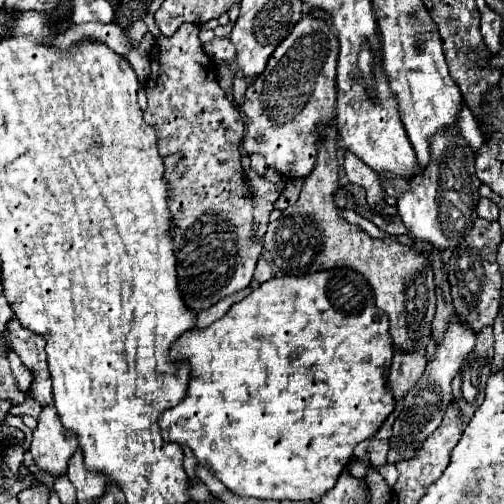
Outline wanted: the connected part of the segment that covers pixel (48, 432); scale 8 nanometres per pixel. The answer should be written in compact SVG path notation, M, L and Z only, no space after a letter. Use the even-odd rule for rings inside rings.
M43 406L29 450L37 466L45 468L45 472L51 472L53 476L65 474L67 462L77 446L77 436L61 424L55 406Z

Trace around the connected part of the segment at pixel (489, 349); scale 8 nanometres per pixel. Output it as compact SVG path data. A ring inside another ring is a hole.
M485 326L479 334L477 334L477 344L473 348L473 352L467 356L465 364L461 366L461 372L453 378L453 398L455 404L461 408L463 412L463 420L469 422L469 418L475 414L479 402L483 400L483 390L491 372L491 360L493 360L493 326ZM463 380L469 380L471 384L475 384L475 388L479 390L477 398L473 404L465 402L465 398L461 396L461 384Z

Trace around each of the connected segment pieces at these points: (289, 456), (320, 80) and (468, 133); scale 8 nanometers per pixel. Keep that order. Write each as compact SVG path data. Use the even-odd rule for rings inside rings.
M333 268L333 270L323 270L307 276L281 276L261 284L257 290L253 290L253 294L233 304L231 310L221 320L215 320L211 326L187 330L173 344L171 354L187 356L191 364L189 390L187 396L175 408L169 408L161 414L159 426L163 438L167 442L189 446L197 462L201 466L207 466L237 496L253 496L261 500L299 500L299 502L319 500L325 492L329 492L335 486L339 474L343 472L343 468L349 464L353 456L353 448L359 442L375 436L381 424L385 422L385 418L395 410L393 392L387 386L387 372L393 358L389 318L373 304L373 298L375 296L369 282L351 268Z
M309 14L303 16L299 24L295 24L289 38L285 38L277 50L271 54L269 64L263 74L253 78L253 82L247 86L247 92L243 96L241 112L245 116L245 136L243 136L243 148L247 154L263 154L267 166L275 168L285 178L305 178L315 164L317 158L317 136L319 128L317 124L321 120L329 122L335 116L335 68L337 68L337 54L339 44L333 28L325 20L311 18ZM257 136L263 136L263 142L257 142Z
M463 102L461 112L459 112L459 128L461 128L461 134L465 134L465 138L469 138L473 150L479 150L485 144L481 130L479 130L475 118L473 118L473 112L467 108L465 102Z

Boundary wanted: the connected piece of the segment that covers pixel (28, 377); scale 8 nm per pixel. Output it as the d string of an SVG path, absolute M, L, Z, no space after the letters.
M9 352L9 362L11 362L11 368L13 368L13 376L15 376L15 380L17 380L17 386L19 386L23 392L29 390L29 384L33 382L33 372L31 372L31 368L27 368L15 352Z

